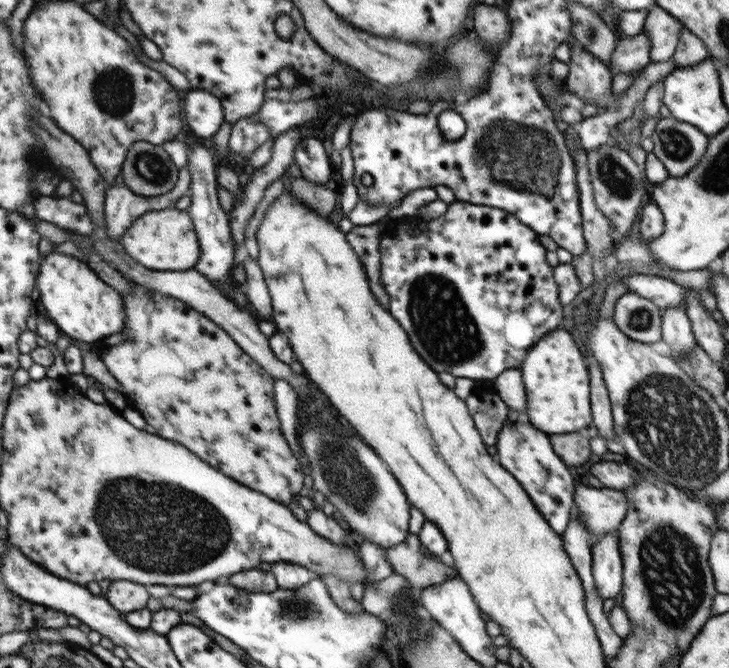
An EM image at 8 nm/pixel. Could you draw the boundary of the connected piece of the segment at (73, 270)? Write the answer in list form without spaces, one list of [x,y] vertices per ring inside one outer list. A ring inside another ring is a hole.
[[[54,250],[42,261],[38,278],[40,309],[70,339],[93,344],[125,328],[127,314],[122,295],[98,278],[85,262]]]

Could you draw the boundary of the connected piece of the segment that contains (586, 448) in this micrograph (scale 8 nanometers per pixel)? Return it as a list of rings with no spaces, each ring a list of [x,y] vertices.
[[[574,431],[562,434],[549,435],[554,452],[567,464],[578,466],[584,464],[592,451],[590,451],[589,437],[585,432]]]

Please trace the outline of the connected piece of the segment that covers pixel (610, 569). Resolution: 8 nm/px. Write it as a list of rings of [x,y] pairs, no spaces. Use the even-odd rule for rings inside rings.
[[[617,531],[603,534],[592,546],[592,576],[599,597],[604,601],[614,599],[623,587],[623,560],[619,549]]]

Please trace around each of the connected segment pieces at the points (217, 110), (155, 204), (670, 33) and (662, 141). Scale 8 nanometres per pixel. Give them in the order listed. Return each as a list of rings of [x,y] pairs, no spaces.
[[[190,89],[184,98],[186,124],[198,137],[206,141],[218,132],[224,120],[221,102],[210,92]]]
[[[184,164],[179,168],[179,177],[172,190],[157,197],[148,197],[134,194],[119,177],[105,192],[104,214],[108,237],[120,242],[132,223],[145,212],[174,207],[189,193],[190,181],[189,168]]]
[[[662,7],[648,11],[643,32],[650,39],[651,62],[666,62],[673,58],[680,32],[684,26]]]
[[[674,117],[660,118],[651,139],[654,141],[653,153],[667,168],[670,177],[681,177],[690,172],[708,148],[709,136],[697,131],[695,126],[676,120]]]

